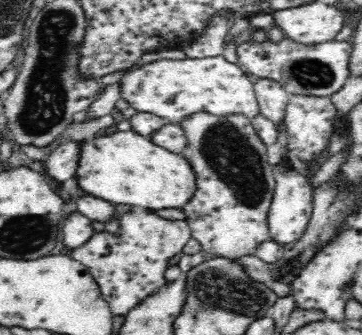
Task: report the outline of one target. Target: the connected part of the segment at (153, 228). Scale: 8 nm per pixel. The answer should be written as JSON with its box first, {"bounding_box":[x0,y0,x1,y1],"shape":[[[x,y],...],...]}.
{"bounding_box":[69,208,192,317],"shape":[[[142,208],[135,209],[133,212],[125,212],[119,218],[119,224],[121,230],[119,238],[107,232],[95,233],[90,240],[85,242],[85,245],[80,245],[71,251],[69,256],[88,268],[97,281],[103,301],[107,303],[109,310],[114,316],[123,317],[129,313],[129,310],[138,306],[143,298],[147,298],[151,292],[155,292],[165,284],[163,272],[167,270],[167,260],[182,252],[187,242],[191,240],[192,233],[186,219],[165,220]]]}

